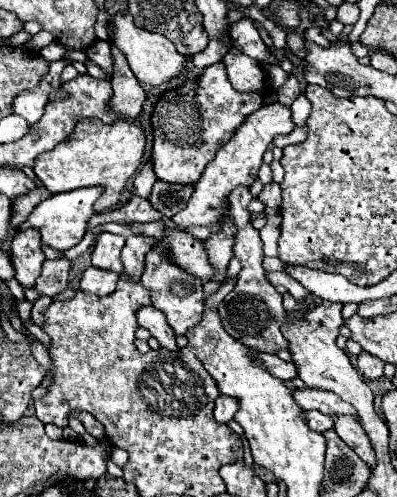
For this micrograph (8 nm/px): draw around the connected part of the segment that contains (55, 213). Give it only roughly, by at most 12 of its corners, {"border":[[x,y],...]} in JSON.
{"border":[[102,186],[54,194],[20,226],[66,252],[84,238]]}

